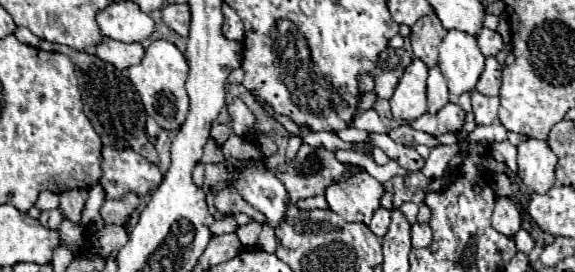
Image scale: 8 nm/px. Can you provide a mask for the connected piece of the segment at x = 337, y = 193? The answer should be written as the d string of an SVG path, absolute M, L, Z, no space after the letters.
M346 166L346 180L326 188L330 210L340 214L346 222L370 224L374 212L380 208L384 186L358 166Z

